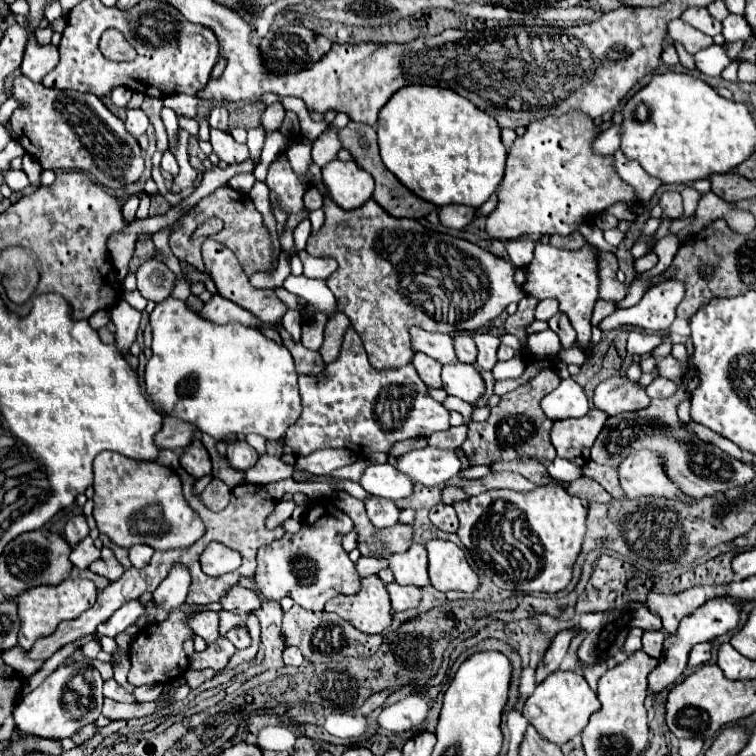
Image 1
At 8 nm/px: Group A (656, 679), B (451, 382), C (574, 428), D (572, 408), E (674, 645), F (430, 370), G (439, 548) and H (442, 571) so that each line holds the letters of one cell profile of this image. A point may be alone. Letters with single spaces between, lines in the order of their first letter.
A E
B
C
D
F
G H

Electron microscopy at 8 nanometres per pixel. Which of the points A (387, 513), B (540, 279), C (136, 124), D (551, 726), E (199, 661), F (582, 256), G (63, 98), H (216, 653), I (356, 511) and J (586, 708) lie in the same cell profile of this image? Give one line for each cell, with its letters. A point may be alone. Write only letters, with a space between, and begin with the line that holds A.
A
B F
C
D J
E H
G
I

